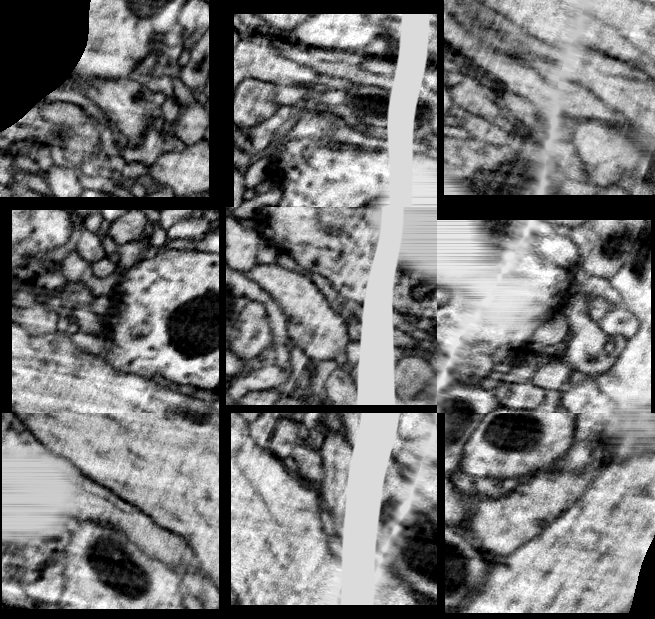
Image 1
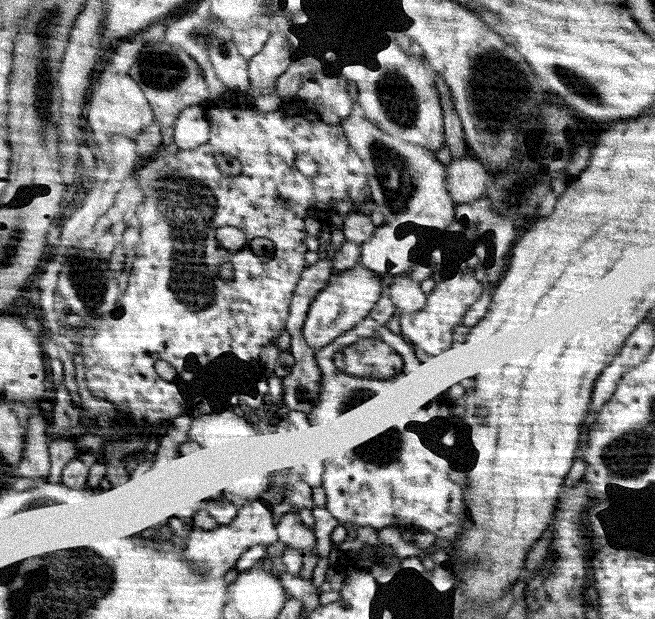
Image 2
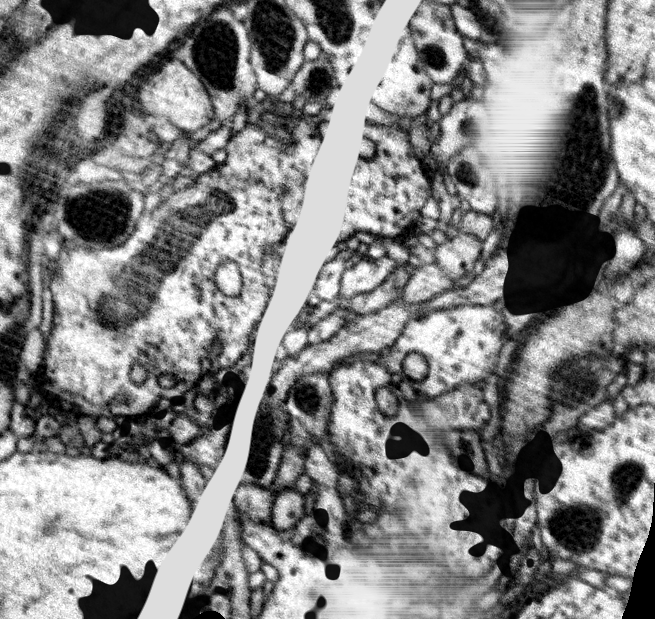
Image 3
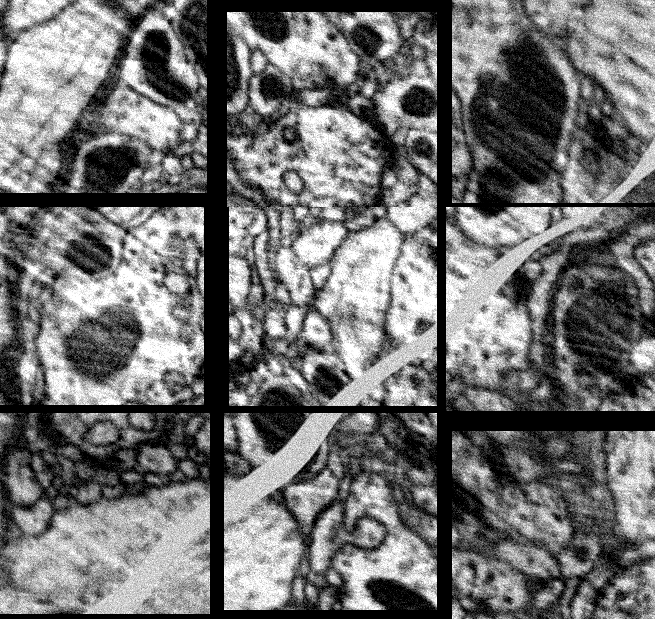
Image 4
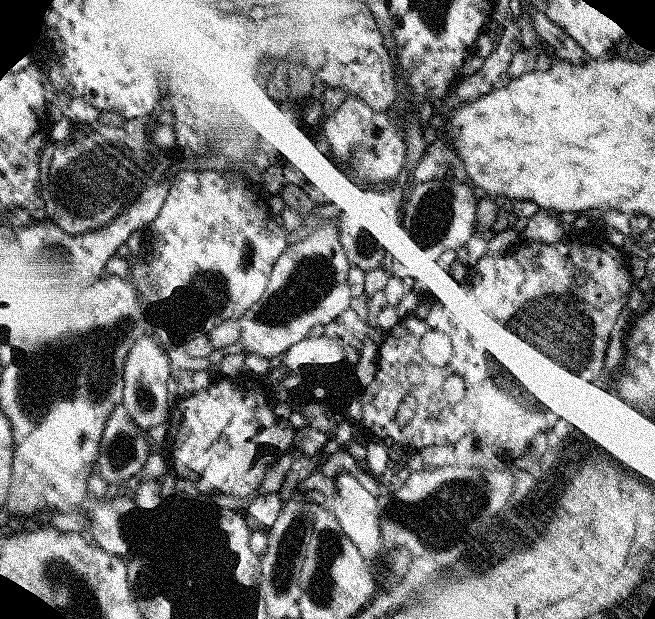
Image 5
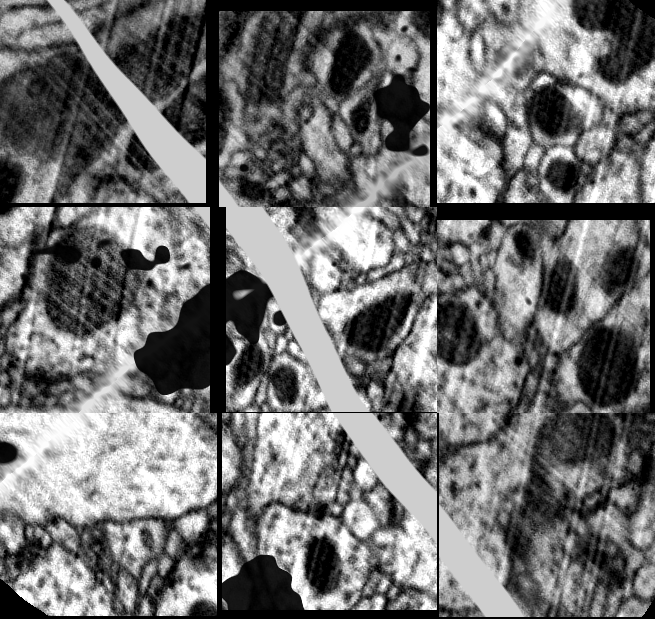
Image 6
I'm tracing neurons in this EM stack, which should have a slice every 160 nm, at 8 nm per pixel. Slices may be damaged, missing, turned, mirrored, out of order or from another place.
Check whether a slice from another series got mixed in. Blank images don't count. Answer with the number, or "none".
none

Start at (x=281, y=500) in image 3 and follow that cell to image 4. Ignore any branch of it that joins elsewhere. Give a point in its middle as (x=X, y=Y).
(x=329, y=535)

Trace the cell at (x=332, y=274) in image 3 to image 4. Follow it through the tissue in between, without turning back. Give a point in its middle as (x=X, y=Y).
(x=297, y=276)

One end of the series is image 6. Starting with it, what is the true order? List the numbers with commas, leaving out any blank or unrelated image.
6, 5, 4, 3, 2, 1

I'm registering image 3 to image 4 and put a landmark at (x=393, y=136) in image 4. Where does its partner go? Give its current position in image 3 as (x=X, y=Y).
(x=449, y=167)

